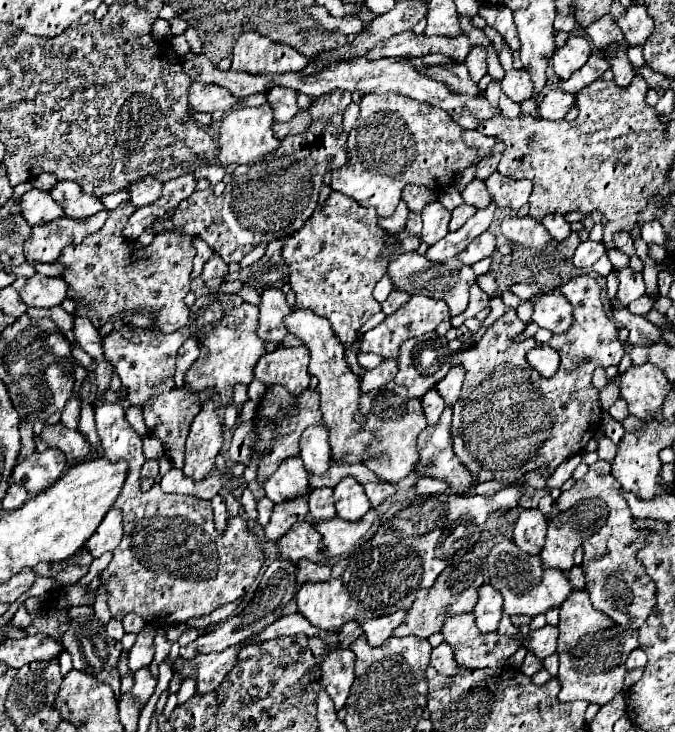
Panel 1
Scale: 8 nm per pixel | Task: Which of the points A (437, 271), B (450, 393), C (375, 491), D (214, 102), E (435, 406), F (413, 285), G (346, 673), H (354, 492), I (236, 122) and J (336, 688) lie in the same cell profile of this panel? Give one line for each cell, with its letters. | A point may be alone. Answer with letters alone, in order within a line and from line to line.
A F
B
C
D
E
G J
H
I

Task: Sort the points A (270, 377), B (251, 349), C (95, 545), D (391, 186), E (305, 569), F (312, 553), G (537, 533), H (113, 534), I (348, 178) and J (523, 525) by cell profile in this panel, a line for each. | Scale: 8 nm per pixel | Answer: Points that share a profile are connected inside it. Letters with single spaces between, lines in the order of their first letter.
A
B
C H
D I
E
F
G J

